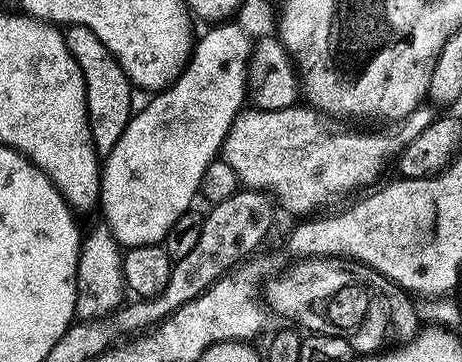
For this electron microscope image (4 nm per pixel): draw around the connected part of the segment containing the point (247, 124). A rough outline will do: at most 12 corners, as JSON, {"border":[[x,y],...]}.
{"border":[[243,108],[221,160],[291,215],[377,186],[409,132]]}

